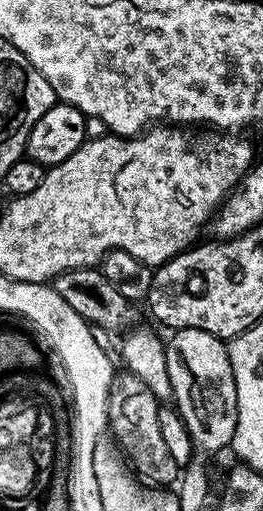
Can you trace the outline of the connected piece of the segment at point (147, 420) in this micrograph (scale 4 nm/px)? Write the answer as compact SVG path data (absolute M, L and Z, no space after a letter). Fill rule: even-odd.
M127 370L121 373L121 376L120 373L113 375L108 391L107 431L124 451L137 476L156 486L175 485L181 475L182 465L170 458L170 450L166 450L166 441L162 438L162 429L158 427L161 401L156 399L142 378Z

